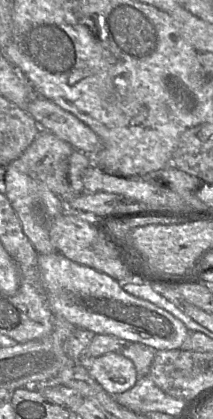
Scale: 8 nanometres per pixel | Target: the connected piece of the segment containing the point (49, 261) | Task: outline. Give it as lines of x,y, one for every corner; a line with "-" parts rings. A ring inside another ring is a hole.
58,252
38,254
37,259
50,310
76,328
114,335
157,351
180,349
186,340
189,329
182,321
153,303
128,294
112,277
73,262

